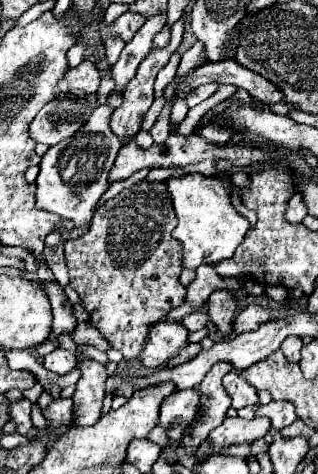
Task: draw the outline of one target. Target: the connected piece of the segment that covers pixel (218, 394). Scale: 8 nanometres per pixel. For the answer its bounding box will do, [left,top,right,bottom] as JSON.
[181,362,233,456]

